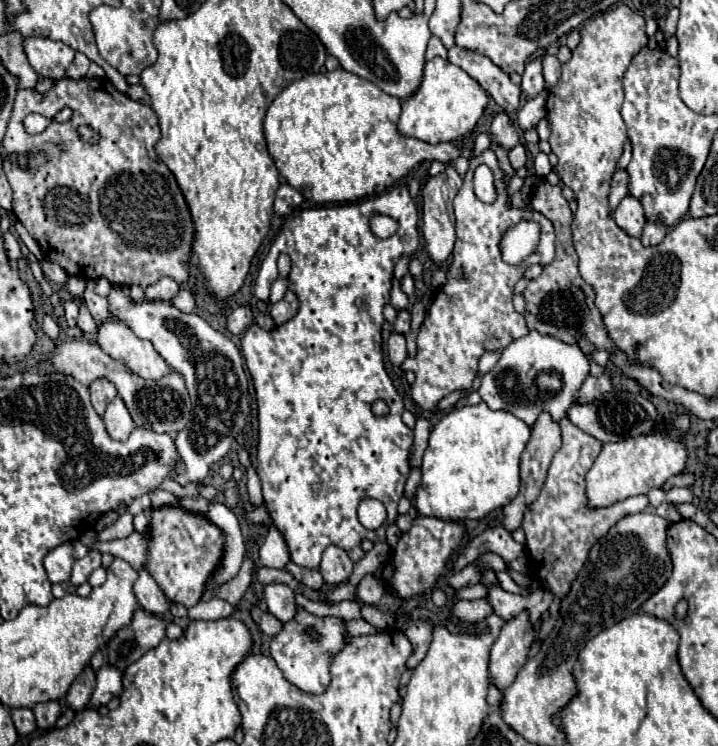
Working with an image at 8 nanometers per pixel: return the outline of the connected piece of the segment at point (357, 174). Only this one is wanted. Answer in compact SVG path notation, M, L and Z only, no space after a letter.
M344 69L308 75L282 89L268 107L268 113L264 117L264 135L268 151L274 157L278 173L282 173L286 183L294 189L300 189L306 199L316 203L350 203L364 197L380 195L396 181L406 177L422 161L448 163L460 155L470 158L470 149L460 149L452 143L430 145L400 135L396 129L400 109L402 103L398 97L384 93L372 81L366 81Z

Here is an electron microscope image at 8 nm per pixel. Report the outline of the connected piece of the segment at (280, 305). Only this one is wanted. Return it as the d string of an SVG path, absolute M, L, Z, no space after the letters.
M288 291L282 301L278 301L278 303L272 305L270 315L272 315L274 323L280 325L280 323L292 319L292 317L296 315L296 309L298 309L298 297L296 297L292 291Z

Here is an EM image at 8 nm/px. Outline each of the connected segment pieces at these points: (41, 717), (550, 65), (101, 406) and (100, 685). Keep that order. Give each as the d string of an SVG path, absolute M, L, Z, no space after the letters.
M46 701L46 703L40 703L40 705L34 705L34 715L36 715L36 721L38 721L38 729L52 729L56 719L60 717L60 703L58 701Z
M546 55L544 61L542 61L542 65L544 65L546 89L550 89L550 87L554 87L554 85L558 83L558 79L560 79L560 61L558 61L556 55Z
M96 379L90 385L90 399L92 399L92 407L96 409L96 413L102 417L106 411L106 405L118 395L116 387L112 383L108 383L106 379Z
M104 665L96 673L96 689L92 693L88 707L106 705L114 697L114 693L122 693L122 671L114 665Z

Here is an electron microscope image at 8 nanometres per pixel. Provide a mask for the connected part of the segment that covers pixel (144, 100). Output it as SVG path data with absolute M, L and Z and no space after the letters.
M130 85L126 93L128 93L128 97L130 97L132 101L138 101L138 103L142 103L142 105L150 105L150 95L146 93L146 89L144 89L142 85Z

